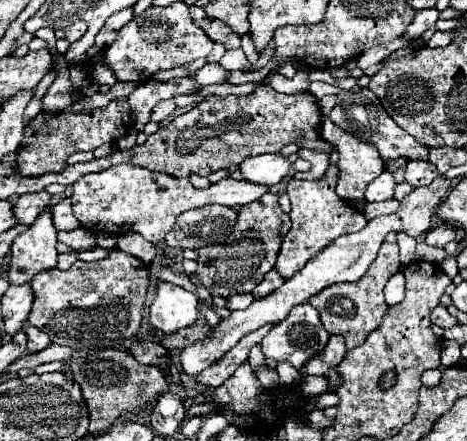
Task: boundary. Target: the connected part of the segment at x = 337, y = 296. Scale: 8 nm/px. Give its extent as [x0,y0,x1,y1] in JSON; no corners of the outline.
[308,234,402,350]

